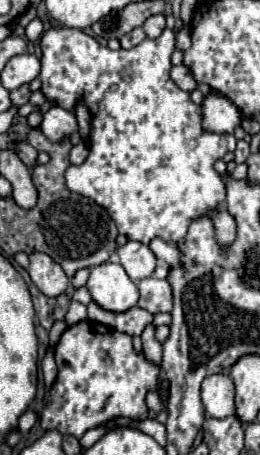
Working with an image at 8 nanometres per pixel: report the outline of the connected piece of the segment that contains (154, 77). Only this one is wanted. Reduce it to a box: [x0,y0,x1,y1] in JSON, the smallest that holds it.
[38,27,236,245]

